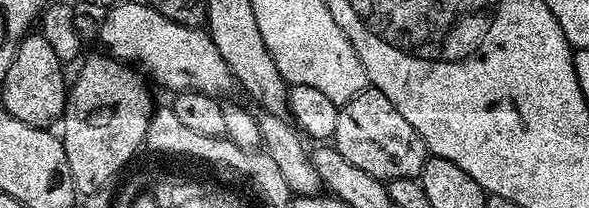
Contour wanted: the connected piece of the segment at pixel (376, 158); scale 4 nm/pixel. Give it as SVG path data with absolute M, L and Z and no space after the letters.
M364 89L356 97L341 104L336 117L336 133L332 145L356 169L372 173L372 177L383 181L390 179L414 179L422 174L428 158L428 152L420 133L404 121L396 105L384 97L384 93L373 89Z

